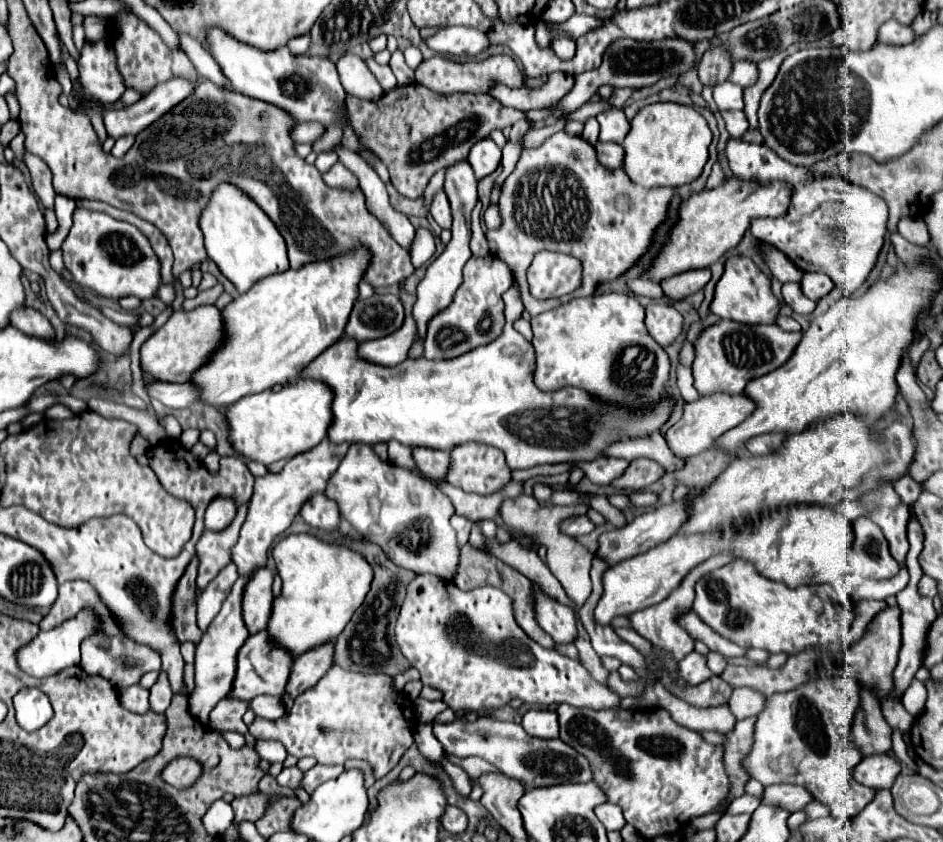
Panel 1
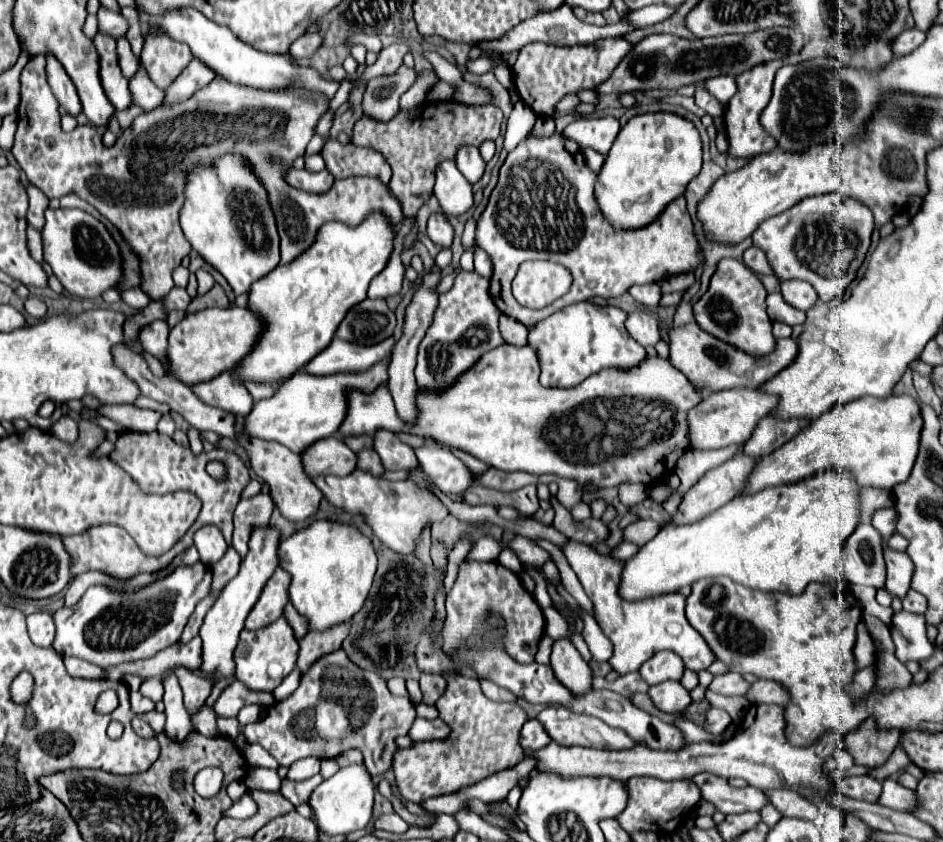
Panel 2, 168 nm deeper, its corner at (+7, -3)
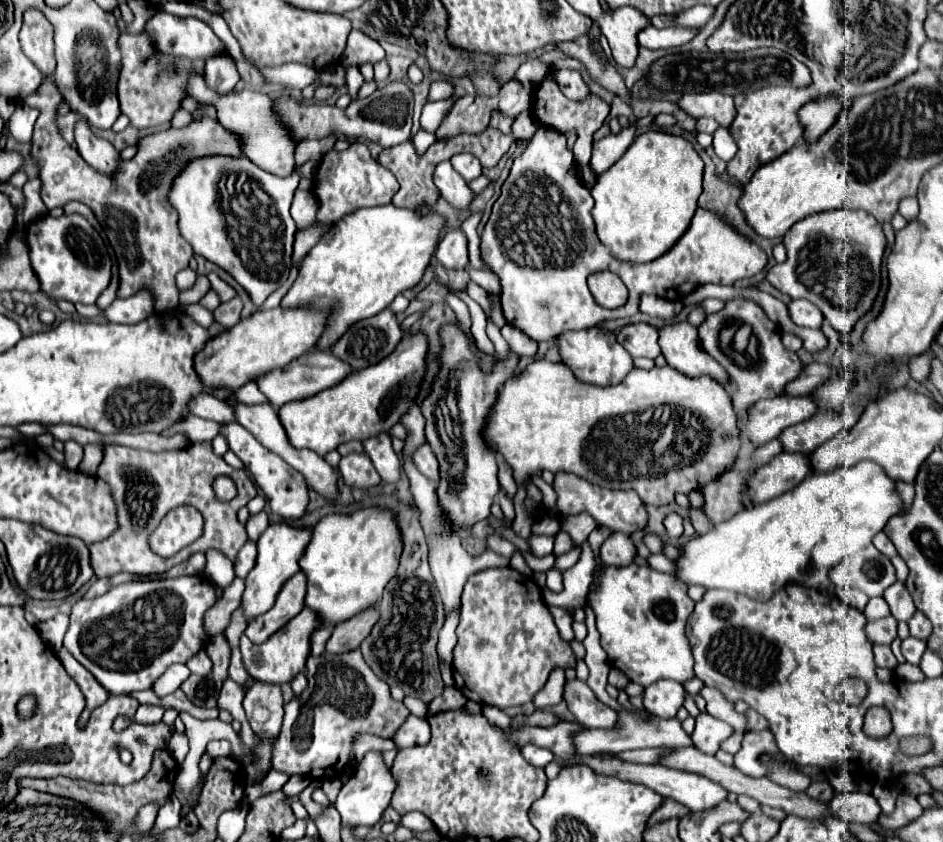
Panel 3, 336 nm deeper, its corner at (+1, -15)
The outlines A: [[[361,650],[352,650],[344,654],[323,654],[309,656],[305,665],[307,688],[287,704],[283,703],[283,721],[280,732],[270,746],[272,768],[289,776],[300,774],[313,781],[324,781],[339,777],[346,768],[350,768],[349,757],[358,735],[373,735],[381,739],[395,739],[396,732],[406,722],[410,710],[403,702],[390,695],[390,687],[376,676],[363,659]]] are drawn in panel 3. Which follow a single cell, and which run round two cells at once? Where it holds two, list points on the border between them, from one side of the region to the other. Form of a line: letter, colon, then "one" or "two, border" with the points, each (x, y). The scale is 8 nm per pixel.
A: one

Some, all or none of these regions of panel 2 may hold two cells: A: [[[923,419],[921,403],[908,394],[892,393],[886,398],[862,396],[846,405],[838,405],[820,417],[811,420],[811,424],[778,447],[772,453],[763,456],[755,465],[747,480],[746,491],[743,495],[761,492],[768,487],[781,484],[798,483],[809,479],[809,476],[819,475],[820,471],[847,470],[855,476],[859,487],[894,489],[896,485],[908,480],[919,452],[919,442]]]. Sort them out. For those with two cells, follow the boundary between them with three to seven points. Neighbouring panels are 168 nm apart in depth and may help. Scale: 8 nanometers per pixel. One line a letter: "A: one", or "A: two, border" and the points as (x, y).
A: one

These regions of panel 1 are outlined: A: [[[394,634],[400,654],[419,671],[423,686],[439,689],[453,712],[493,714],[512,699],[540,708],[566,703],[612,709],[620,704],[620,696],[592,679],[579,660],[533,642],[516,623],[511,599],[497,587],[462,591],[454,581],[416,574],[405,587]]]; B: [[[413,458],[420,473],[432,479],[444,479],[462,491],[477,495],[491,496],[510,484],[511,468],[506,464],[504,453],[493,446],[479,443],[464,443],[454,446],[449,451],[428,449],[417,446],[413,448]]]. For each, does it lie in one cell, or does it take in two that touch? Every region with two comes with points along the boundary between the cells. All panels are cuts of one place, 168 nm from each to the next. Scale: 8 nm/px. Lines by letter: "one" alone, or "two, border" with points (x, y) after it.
A: one
B: two, border (448, 451), (449, 469), (445, 475), (445, 480)

